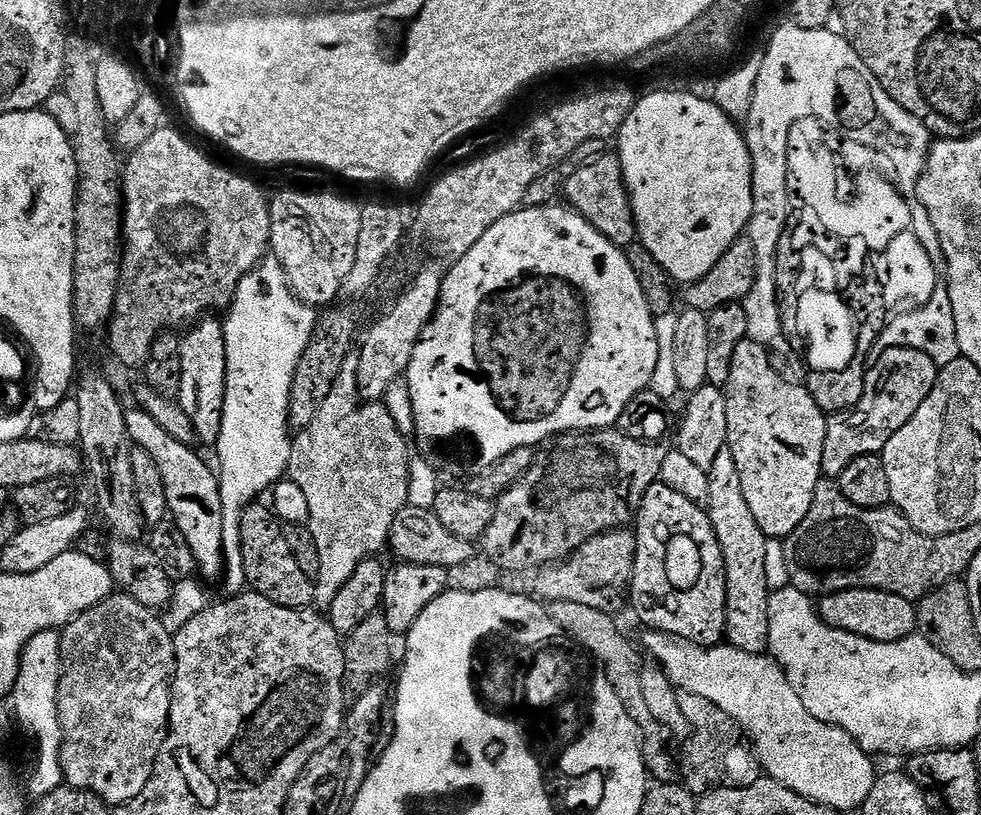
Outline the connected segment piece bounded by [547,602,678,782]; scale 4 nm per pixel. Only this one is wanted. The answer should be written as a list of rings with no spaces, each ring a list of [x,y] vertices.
[[[554,602],[553,604],[547,605],[547,610],[548,610],[548,613],[550,613],[550,615],[554,619],[556,619],[557,624],[561,624],[561,626],[563,626],[565,632],[567,632],[568,635],[574,637],[577,640],[577,642],[579,642],[582,645],[582,647],[588,649],[588,653],[591,654],[591,656],[593,656],[593,658],[597,662],[597,664],[599,664],[600,669],[602,669],[602,671],[606,674],[606,678],[610,682],[610,686],[614,686],[614,690],[618,694],[618,698],[622,698],[622,702],[626,706],[626,710],[630,714],[630,718],[634,718],[636,720],[636,727],[642,730],[642,747],[644,749],[644,764],[648,768],[649,773],[651,773],[651,775],[653,777],[655,777],[655,779],[657,781],[660,781],[660,782],[675,781],[677,779],[677,776],[678,776],[678,760],[677,760],[677,757],[675,755],[671,756],[671,754],[668,753],[667,742],[669,743],[670,737],[669,737],[667,731],[662,727],[662,725],[660,725],[660,723],[658,723],[658,721],[655,718],[652,717],[652,715],[650,714],[650,710],[646,706],[645,700],[642,698],[642,682],[640,681],[640,669],[642,667],[642,659],[640,660],[641,653],[638,651],[638,648],[637,648],[638,653],[636,653],[635,646],[632,645],[631,642],[628,641],[626,637],[624,637],[623,630],[620,629],[619,626],[616,625],[614,621],[612,621],[612,620],[615,620],[615,619],[613,619],[613,617],[611,615],[609,615],[609,613],[607,613],[607,612],[603,612],[602,610],[594,610],[590,606],[581,606],[581,604],[578,603],[578,602]]]

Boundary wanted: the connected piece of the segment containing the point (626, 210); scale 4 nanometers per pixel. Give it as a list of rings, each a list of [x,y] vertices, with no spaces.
[[[619,155],[596,156],[589,164],[582,166],[582,170],[570,174],[570,178],[564,183],[562,196],[567,207],[586,218],[586,222],[590,222],[590,226],[594,226],[594,230],[598,230],[598,234],[602,234],[614,246],[626,249],[638,240],[632,199],[624,181]]]

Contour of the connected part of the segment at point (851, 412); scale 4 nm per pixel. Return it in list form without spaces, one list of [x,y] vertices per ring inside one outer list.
[[[888,348],[876,357],[874,366],[864,373],[862,398],[852,408],[828,416],[826,442],[822,446],[822,473],[838,478],[854,458],[883,453],[886,442],[914,418],[914,410],[926,402],[926,394],[934,390],[938,366],[930,354],[913,348]]]

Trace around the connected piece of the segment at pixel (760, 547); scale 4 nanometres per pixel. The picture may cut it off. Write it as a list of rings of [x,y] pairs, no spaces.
[[[728,447],[722,449],[715,459],[712,468],[707,471],[709,478],[709,498],[706,511],[714,534],[718,538],[718,546],[722,550],[724,559],[724,573],[726,574],[726,633],[727,643],[733,648],[741,648],[747,652],[768,652],[768,635],[770,634],[770,610],[768,609],[768,544],[769,537],[762,534],[758,522],[754,522],[754,514],[750,514],[750,505],[742,494],[742,482],[738,478],[738,466],[734,462],[734,454],[730,454]]]

